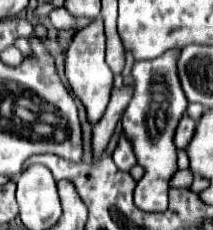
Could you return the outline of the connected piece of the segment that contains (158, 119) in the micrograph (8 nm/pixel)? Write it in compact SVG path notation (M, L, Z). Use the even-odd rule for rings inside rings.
M176 50L170 54L162 54L154 60L136 62L132 68L134 76L134 96L122 114L122 128L132 140L134 154L138 164L146 170L144 178L138 182L134 190L134 204L146 212L164 212L168 208L168 180L174 174L176 166L176 146L174 146L174 130L178 126L180 116L186 112L188 100L182 94L178 74L176 74Z

